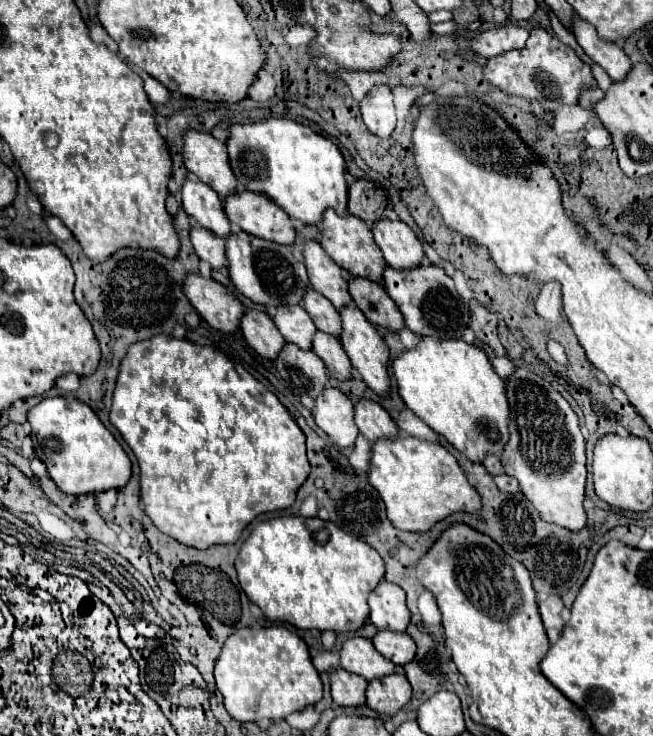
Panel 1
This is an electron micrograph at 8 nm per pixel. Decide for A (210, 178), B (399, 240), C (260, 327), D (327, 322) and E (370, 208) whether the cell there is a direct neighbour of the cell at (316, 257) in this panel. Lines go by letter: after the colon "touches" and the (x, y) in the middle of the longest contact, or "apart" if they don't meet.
A: apart
B: apart
C: apart
D: touches (324, 296)
E: apart

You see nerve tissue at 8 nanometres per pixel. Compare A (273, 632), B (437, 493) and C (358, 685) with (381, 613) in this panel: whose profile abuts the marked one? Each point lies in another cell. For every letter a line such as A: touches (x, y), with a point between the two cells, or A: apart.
A: apart
B: apart
C: apart

